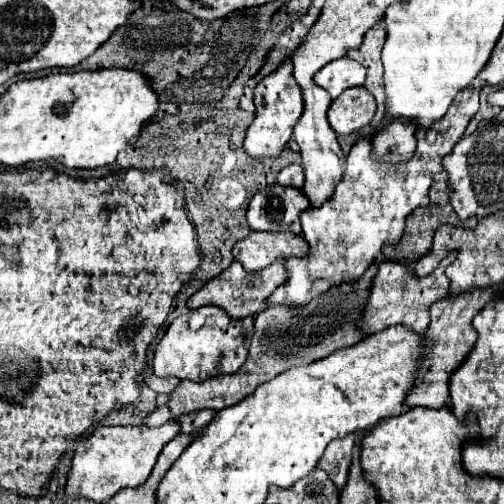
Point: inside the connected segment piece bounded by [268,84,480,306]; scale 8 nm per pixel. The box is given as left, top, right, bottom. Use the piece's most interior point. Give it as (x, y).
(369, 205)

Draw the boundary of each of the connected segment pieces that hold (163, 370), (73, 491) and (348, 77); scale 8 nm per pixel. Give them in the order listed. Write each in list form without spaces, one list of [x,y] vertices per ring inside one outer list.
[[[202,306],[178,316],[166,330],[164,338],[154,348],[154,374],[176,376],[180,380],[204,382],[218,374],[236,372],[238,362],[244,362],[244,322],[234,320],[218,306]]]
[[[168,422],[158,428],[150,426],[98,426],[92,434],[82,438],[74,452],[72,470],[66,484],[66,494],[78,498],[86,496],[94,502],[106,502],[122,488],[140,486],[152,472],[164,444],[180,434],[178,422]]]
[[[338,58],[338,60],[330,62],[328,66],[324,66],[314,76],[316,84],[322,86],[324,90],[328,90],[332,98],[340,96],[348,88],[364,86],[364,78],[366,78],[364,66],[350,58]]]

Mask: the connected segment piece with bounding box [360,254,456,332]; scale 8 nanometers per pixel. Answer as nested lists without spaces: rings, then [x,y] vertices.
[[[448,254],[448,258],[444,258],[440,266],[428,276],[416,276],[408,268],[408,264],[400,260],[384,260],[378,266],[378,274],[370,288],[370,300],[364,308],[364,318],[360,322],[364,332],[380,332],[384,328],[390,328],[392,324],[410,324],[416,332],[424,332],[430,324],[430,306],[436,300],[444,298],[450,290],[450,280],[446,278],[444,268],[452,264],[454,258],[456,254]]]

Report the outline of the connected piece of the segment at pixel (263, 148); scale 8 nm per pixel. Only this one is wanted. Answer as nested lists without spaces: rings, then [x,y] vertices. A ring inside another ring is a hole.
[[[284,58],[282,64],[254,88],[254,106],[256,106],[256,118],[248,128],[244,150],[254,158],[278,156],[284,150],[286,142],[290,140],[292,126],[296,124],[296,118],[300,118],[304,108],[300,86],[296,86],[296,80],[292,78],[292,60]]]

